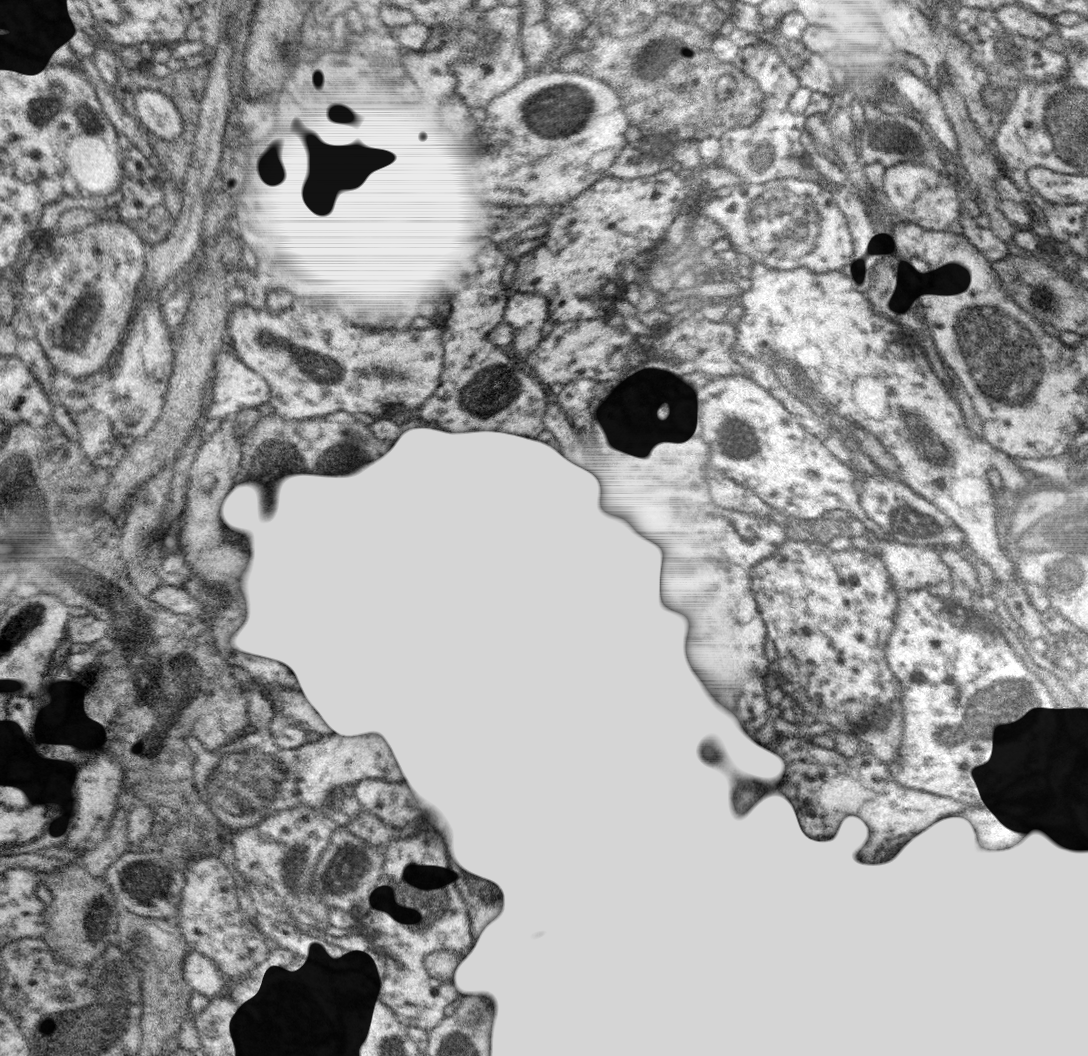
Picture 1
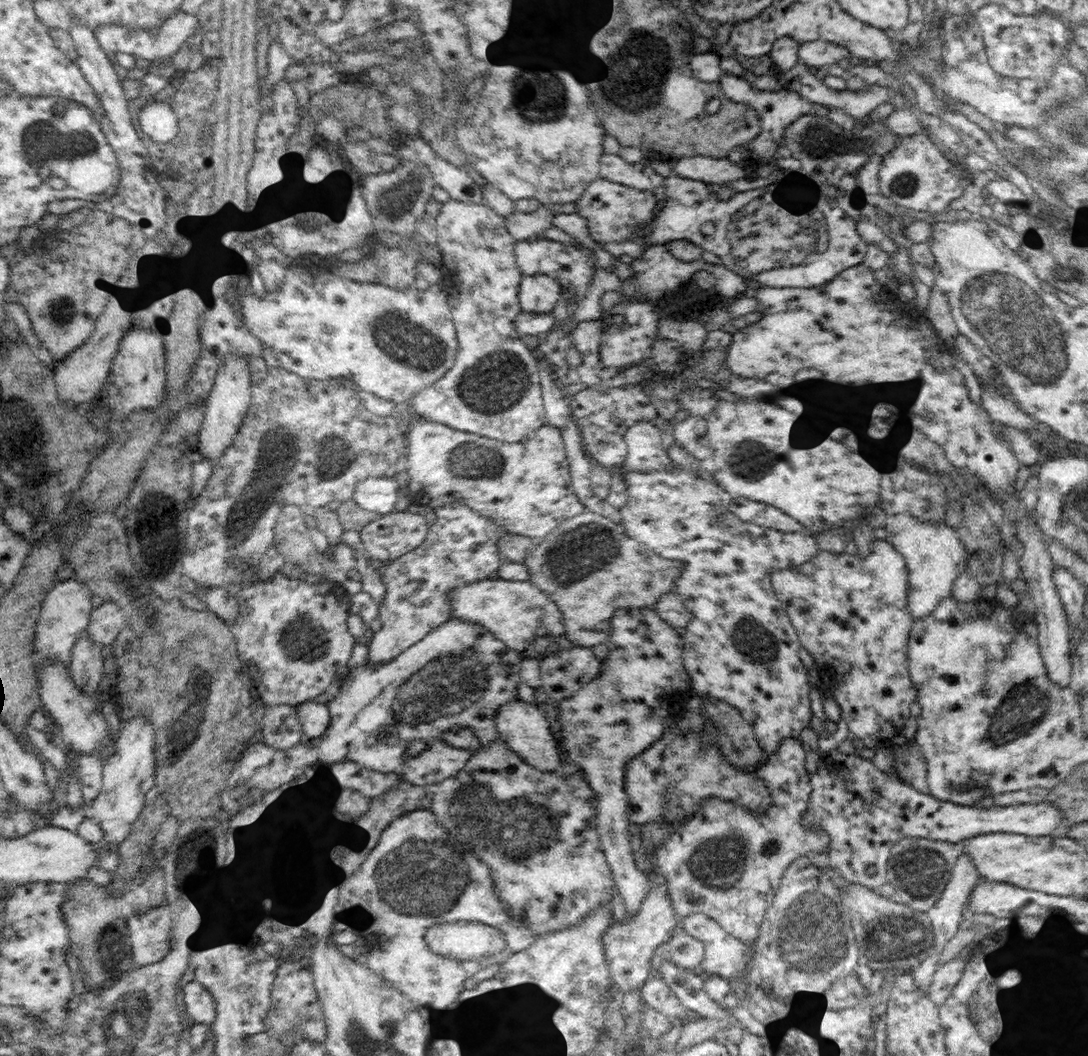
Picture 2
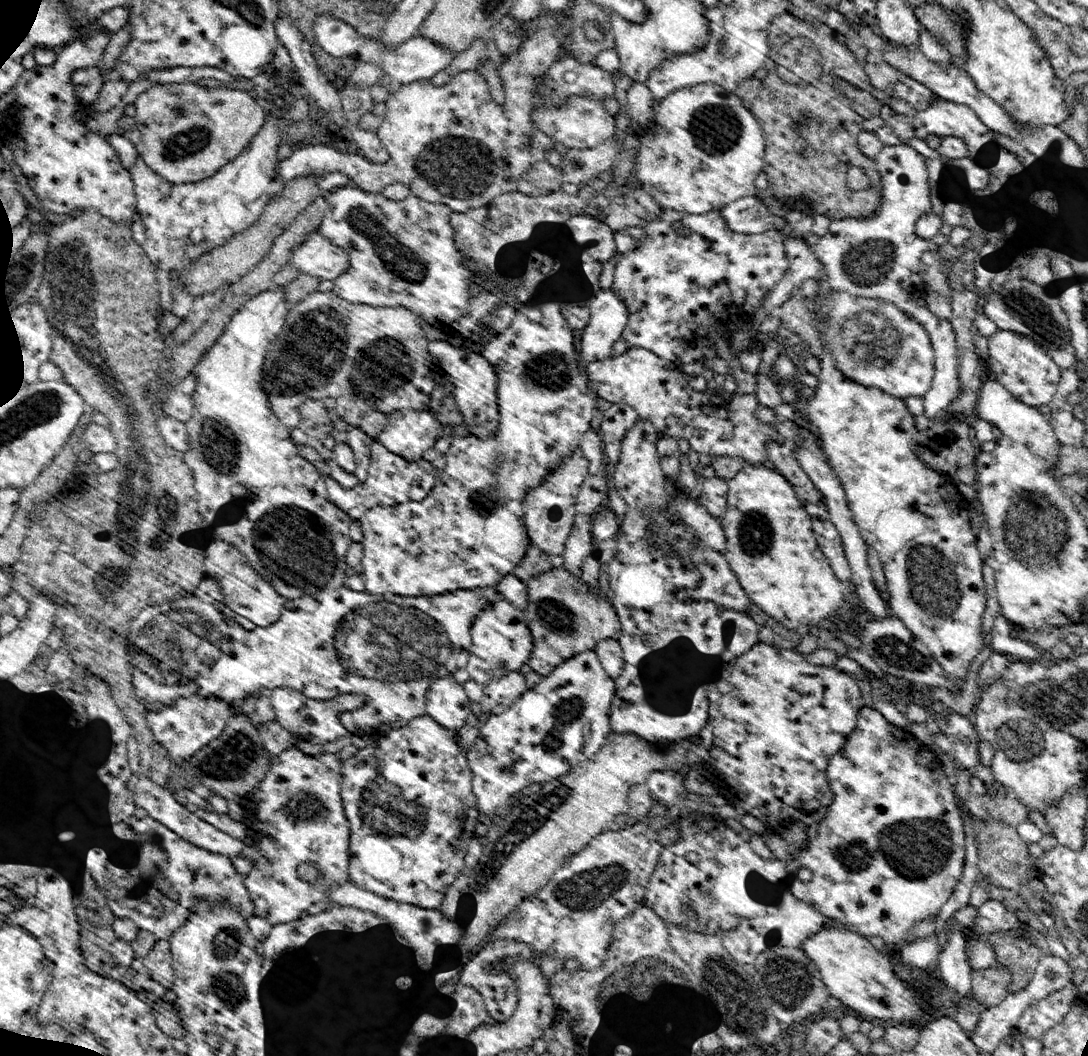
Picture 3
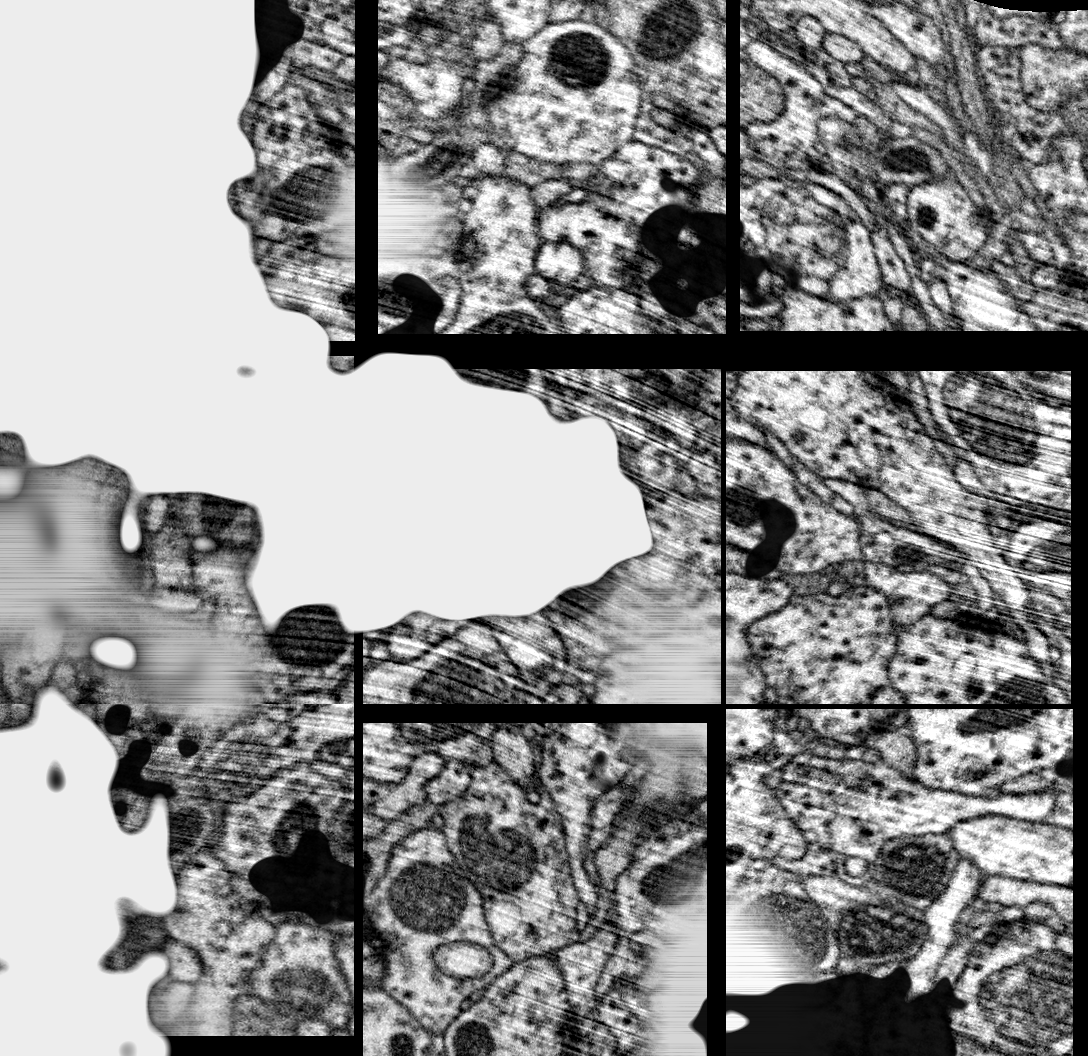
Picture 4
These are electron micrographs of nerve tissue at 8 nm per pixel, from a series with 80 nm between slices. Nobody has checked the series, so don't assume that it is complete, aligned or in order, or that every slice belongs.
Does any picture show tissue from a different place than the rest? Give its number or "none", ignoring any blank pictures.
none

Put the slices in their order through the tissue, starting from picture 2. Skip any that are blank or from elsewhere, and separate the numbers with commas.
2, 4, 1, 3

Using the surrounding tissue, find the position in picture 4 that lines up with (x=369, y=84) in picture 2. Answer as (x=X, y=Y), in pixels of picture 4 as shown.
(x=404, y=76)

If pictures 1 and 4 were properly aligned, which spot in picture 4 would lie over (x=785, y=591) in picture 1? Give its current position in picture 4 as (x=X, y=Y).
(x=786, y=641)

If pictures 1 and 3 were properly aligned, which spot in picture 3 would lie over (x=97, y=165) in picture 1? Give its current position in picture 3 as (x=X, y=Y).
(x=249, y=55)

